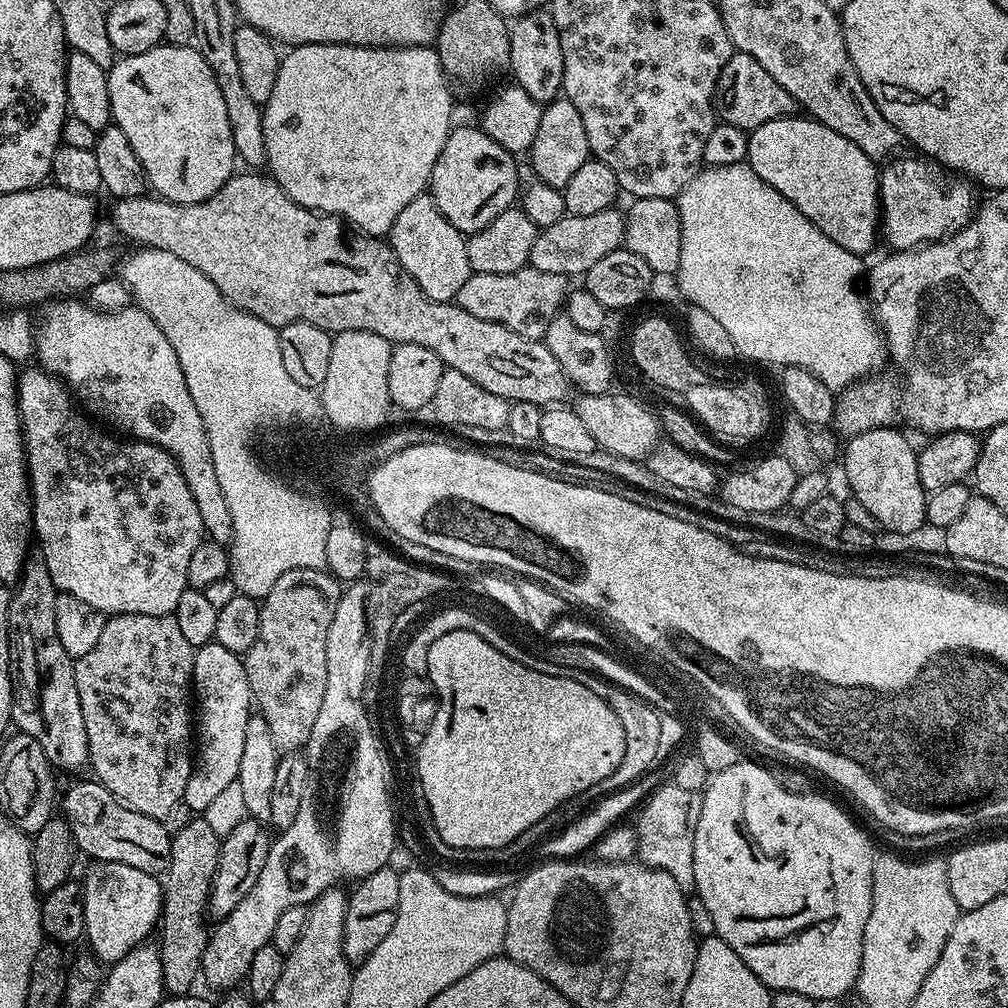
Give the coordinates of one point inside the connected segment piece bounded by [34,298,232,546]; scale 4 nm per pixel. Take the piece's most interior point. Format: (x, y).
(118, 364)

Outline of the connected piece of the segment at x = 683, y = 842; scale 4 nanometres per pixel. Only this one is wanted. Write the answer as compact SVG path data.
M675 782L664 784L648 801L643 801L644 809L640 812L640 821L634 824L638 833L636 856L639 863L647 868L656 868L665 872L684 893L695 889L694 882L694 830L698 826L698 814L702 814L701 793L686 790Z

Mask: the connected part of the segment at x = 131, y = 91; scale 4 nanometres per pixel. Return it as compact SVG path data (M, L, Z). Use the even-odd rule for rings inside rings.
M161 42L156 47L146 50L146 54L120 56L116 63L107 69L107 73L112 124L120 127L123 134L126 134L126 139L133 148L133 152L144 171L147 187L159 199L169 200L171 204L206 202L206 198L218 194L218 190L222 190L225 182L234 175L235 168L232 167L238 164L238 157L234 150L234 138L230 134L230 118L226 118L226 101L222 99L222 90L218 90L218 82L214 82L214 74L210 70L210 66L206 66L206 58L202 58L200 51L195 46Z

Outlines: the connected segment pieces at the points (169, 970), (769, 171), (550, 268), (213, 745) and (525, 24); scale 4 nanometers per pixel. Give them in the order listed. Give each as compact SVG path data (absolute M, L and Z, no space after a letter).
M192 818L189 824L171 833L166 875L162 880L164 911L158 925L158 947L164 971L164 986L169 993L184 994L195 982L204 962L204 947L208 945L209 929L204 929L208 896L218 866L221 837L210 830L203 818Z
M800 114L784 116L781 120L766 122L751 129L746 162L752 167L754 174L762 178L762 182L774 186L774 190L778 190L782 198L794 202L794 206L798 206L798 210L802 210L802 214L806 214L806 218L810 218L810 222L818 226L818 230L822 230L826 238L838 242L842 250L850 250L854 255L863 257L864 252L875 246L876 240L878 244L878 237L882 232L878 164L862 150L858 150L858 146L854 146L850 138L842 138L842 134L834 134L830 126L819 124L817 120Z
M613 206L606 210L598 210L598 214L586 214L585 216L570 216L565 214L554 226L541 228L537 231L534 250L530 250L529 265L538 270L546 270L546 274L558 274L565 278L583 277L585 272L599 262L602 257L621 247L624 239L624 212L619 207Z
M218 643L203 644L200 648L195 649L195 658L193 662L193 674L191 683L194 685L194 704L198 709L200 707L200 716L198 712L198 747L194 752L194 767L190 774L190 782L186 782L186 790L182 801L183 807L189 808L192 814L203 814L210 806L210 802L214 802L214 798L218 798L221 790L226 790L226 786L230 786L230 782L234 782L238 778L238 765L242 763L242 742L246 738L246 722L248 717L253 715L254 701L252 699L252 691L250 690L250 682L246 678L246 670L244 669L243 659L239 655L232 653L230 650Z
M551 11L525 12L510 29L509 69L510 76L516 79L513 80L515 87L537 102L551 102L557 99L564 87L564 59Z

